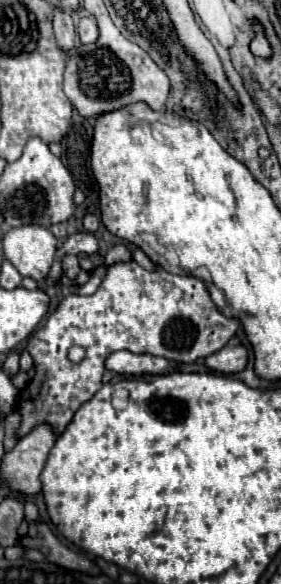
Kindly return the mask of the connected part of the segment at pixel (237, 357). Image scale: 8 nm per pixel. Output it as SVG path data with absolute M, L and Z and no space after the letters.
M241 344L225 346L223 350L211 354L205 360L205 364L207 364L207 368L211 368L213 372L219 372L219 374L237 374L247 364L247 350Z

